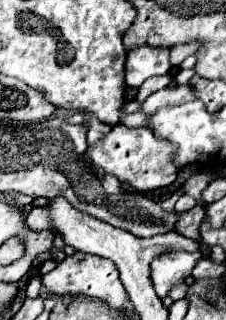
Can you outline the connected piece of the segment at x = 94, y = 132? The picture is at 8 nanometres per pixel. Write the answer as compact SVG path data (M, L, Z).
M86 114L86 122L88 122L88 144L98 142L104 134L108 134L112 128L104 126L104 122L96 122L96 118L92 118L92 114Z

